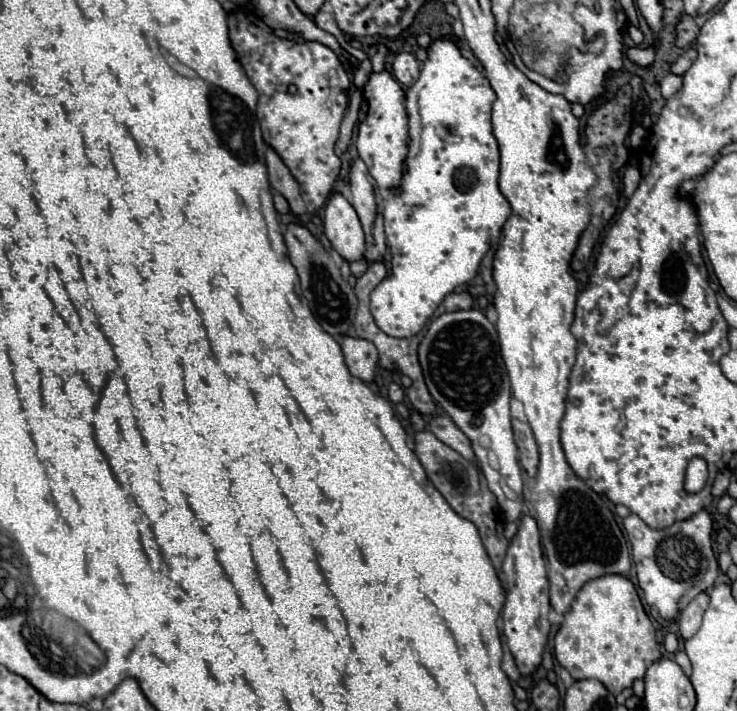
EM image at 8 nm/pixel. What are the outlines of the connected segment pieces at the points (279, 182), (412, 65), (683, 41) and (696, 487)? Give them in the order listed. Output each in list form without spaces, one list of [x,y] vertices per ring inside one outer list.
[[[267,146],[265,158],[267,158],[267,170],[269,170],[271,186],[287,198],[293,214],[297,214],[297,216],[303,214],[305,204],[301,200],[299,184],[295,182],[295,178],[291,178],[291,172],[287,170],[287,166],[283,166],[283,160],[279,158],[279,154],[275,154],[275,150],[271,150],[271,146]]]
[[[407,52],[397,54],[393,60],[393,76],[403,86],[411,86],[419,78],[419,62],[415,60],[415,56]]]
[[[681,14],[679,22],[677,22],[677,26],[675,26],[675,32],[677,32],[675,44],[677,44],[679,48],[689,48],[689,46],[697,40],[703,22],[705,22],[705,18],[691,18],[691,16],[687,16],[687,14]]]
[[[693,458],[687,466],[687,480],[685,488],[687,492],[699,492],[707,482],[707,464],[701,458]]]

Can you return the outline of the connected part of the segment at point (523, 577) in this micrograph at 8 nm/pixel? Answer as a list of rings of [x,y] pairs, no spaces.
[[[523,516],[517,534],[509,542],[507,554],[503,558],[503,566],[499,572],[503,588],[507,592],[507,600],[501,611],[502,632],[505,632],[507,646],[515,658],[515,664],[521,674],[531,674],[541,664],[541,654],[549,636],[549,580],[547,568],[541,550],[541,536],[533,516]]]

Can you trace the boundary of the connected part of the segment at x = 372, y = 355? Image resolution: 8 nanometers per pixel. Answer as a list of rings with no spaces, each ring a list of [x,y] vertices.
[[[343,336],[341,350],[345,356],[345,362],[349,366],[349,372],[363,380],[371,382],[375,378],[375,366],[377,366],[377,348],[373,342],[353,336]]]

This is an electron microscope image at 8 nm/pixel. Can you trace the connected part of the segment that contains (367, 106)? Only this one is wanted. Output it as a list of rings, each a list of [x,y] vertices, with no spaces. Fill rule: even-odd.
[[[379,72],[371,74],[369,82],[362,90],[363,104],[359,112],[359,138],[357,152],[359,158],[369,168],[369,174],[375,178],[379,188],[391,190],[397,188],[403,178],[403,162],[407,158],[407,110],[405,110],[405,92],[401,84],[389,74]]]

